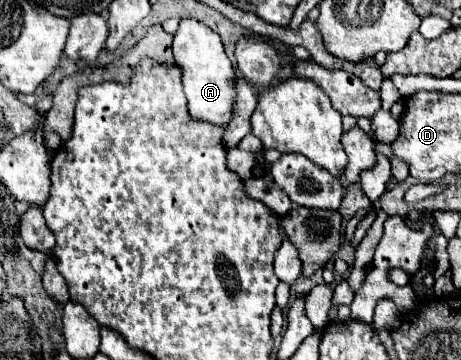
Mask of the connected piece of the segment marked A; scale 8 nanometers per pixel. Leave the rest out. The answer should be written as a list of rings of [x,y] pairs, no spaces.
[[[182,19],[174,35],[174,61],[182,71],[182,85],[188,99],[190,117],[196,121],[208,121],[220,127],[226,127],[234,117],[234,99],[236,99],[236,75],[230,59],[224,53],[220,35],[214,33],[200,21]]]

